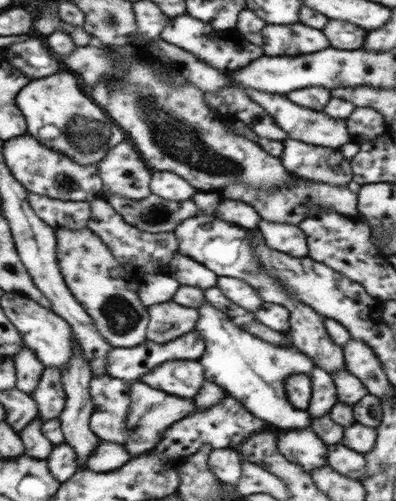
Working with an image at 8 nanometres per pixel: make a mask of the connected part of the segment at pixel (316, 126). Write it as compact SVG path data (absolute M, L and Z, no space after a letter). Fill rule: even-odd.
M239 87L245 95L248 95L259 103L273 119L275 123L287 133L287 137L303 141L303 143L311 143L311 145L323 145L323 147L341 147L349 135L347 135L346 121L343 119L329 119L325 113L321 111L311 111L311 109L303 109L295 103L291 103L289 99L285 99L283 95L275 95L275 93L261 93L261 91L253 91L251 88L243 89Z

